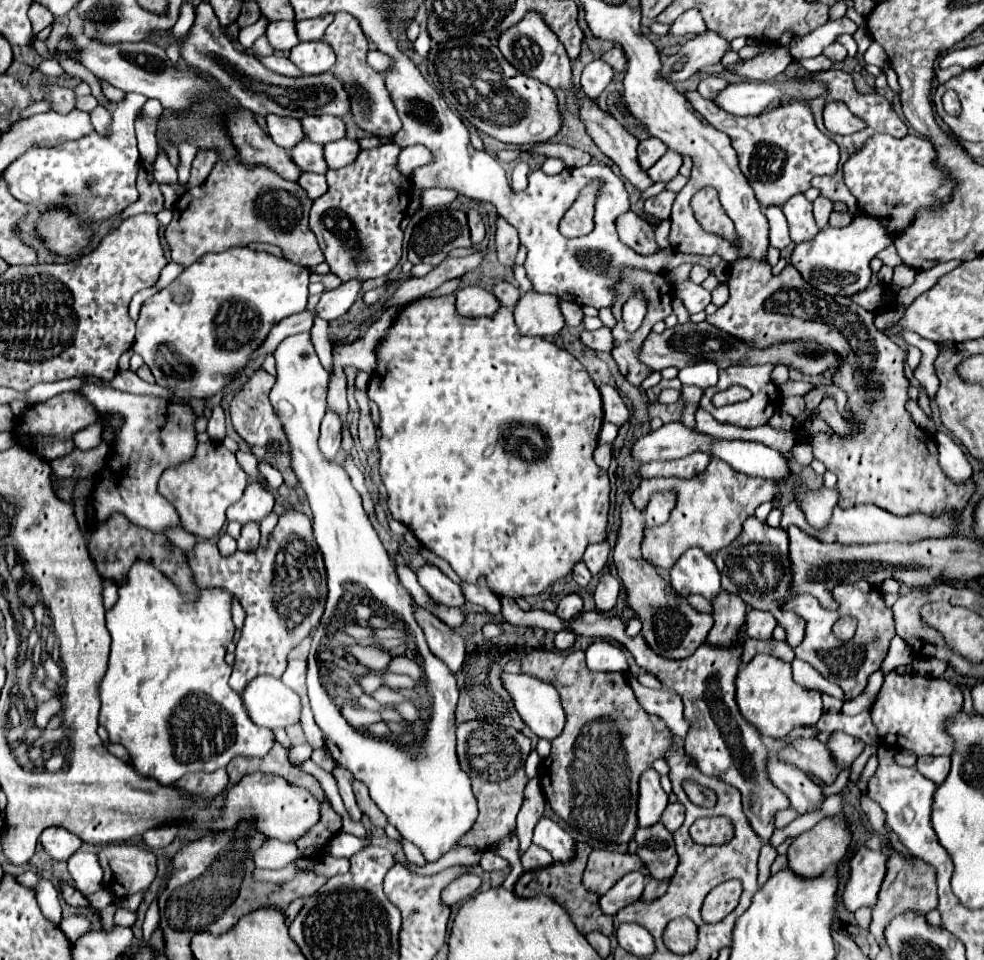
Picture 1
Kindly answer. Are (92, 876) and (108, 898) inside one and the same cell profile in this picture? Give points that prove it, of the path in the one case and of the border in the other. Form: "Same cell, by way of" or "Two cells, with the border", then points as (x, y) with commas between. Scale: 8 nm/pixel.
Two cells, with the border (87, 897), (104, 888)

